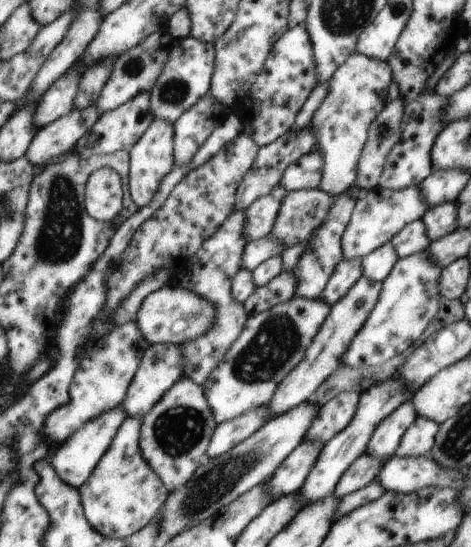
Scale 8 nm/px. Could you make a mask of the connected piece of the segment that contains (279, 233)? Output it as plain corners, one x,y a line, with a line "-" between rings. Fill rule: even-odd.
321,189
289,191
282,198
268,234
283,250
293,247
314,233
330,207
330,199

